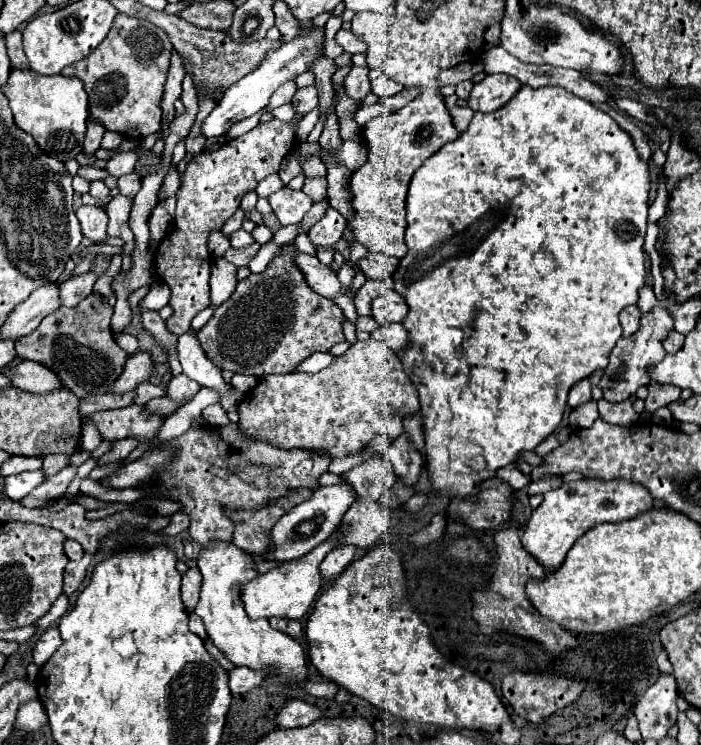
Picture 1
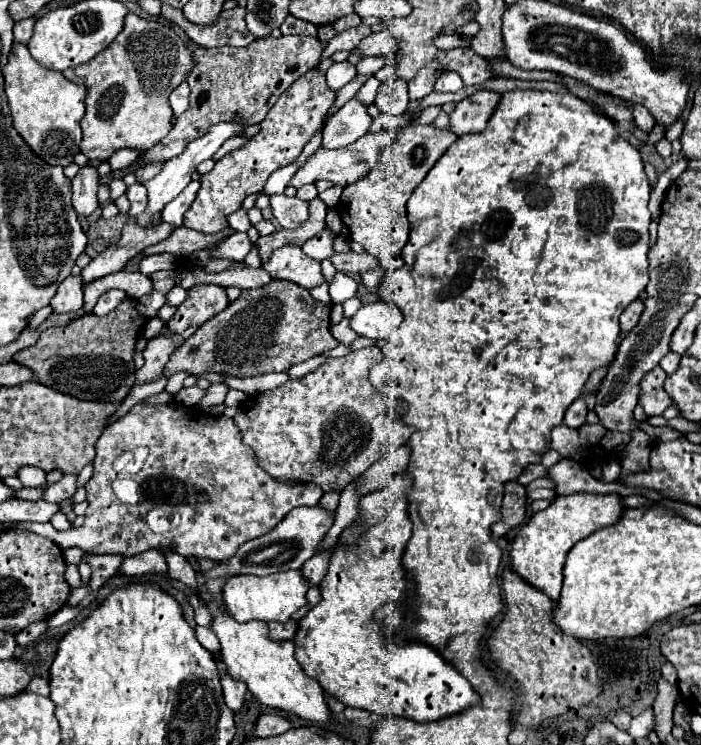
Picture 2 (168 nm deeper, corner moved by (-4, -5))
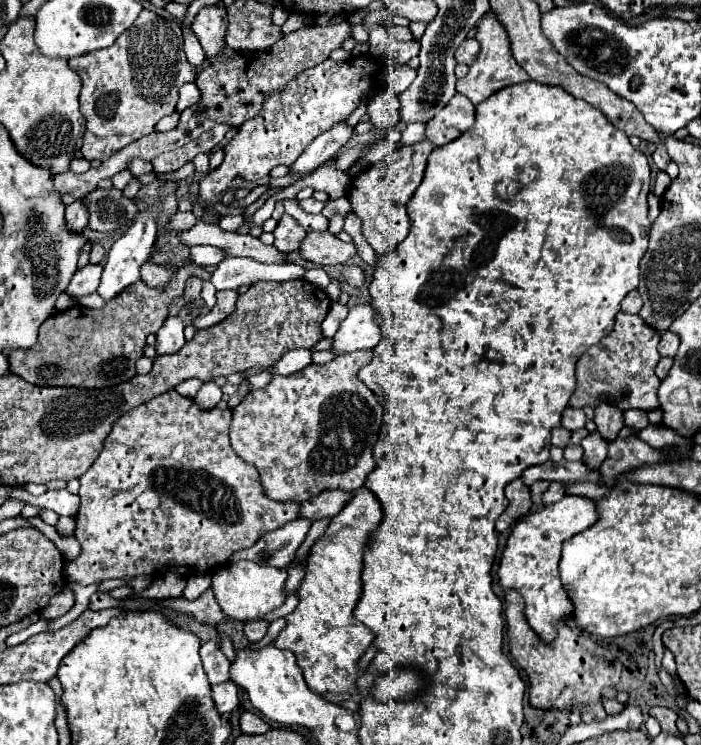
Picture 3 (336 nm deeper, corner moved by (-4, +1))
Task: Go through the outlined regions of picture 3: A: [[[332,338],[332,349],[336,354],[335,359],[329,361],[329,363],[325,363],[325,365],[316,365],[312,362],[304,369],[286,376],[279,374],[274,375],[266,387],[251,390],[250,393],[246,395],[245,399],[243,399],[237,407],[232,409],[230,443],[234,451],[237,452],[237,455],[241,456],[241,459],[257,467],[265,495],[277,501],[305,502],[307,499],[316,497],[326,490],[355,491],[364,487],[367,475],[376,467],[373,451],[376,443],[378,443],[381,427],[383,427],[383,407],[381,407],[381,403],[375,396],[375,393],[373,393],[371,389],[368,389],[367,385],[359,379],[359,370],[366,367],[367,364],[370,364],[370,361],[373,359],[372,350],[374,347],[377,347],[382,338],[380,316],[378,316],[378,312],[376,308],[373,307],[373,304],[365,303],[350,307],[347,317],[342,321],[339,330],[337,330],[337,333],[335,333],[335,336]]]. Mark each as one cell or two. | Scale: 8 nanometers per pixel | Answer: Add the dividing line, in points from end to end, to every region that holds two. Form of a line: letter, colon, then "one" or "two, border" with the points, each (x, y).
A: two, border (371, 350), (364, 348), (336, 355)

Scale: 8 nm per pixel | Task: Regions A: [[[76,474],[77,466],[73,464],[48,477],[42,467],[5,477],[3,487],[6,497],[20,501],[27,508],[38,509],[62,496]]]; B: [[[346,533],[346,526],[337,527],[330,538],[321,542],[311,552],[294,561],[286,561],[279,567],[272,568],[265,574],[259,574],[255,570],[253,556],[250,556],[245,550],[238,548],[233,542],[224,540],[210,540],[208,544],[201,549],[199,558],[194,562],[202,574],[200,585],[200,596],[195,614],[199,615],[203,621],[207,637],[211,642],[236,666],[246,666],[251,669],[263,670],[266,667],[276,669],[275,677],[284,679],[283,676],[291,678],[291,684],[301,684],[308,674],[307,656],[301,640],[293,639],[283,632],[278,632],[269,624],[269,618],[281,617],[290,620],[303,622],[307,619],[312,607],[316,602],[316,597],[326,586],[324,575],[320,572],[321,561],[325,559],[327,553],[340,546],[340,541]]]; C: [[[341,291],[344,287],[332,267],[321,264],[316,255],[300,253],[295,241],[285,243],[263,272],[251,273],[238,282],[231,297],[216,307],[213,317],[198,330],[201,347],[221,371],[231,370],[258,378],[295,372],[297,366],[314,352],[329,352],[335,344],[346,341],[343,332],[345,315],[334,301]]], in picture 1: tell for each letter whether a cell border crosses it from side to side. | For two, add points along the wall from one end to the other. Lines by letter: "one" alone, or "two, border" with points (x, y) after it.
A: two, border (46, 477), (33, 489), (20, 501)
B: two, border (259, 574), (239, 590), (240, 599), (249, 616), (263, 616), (268, 619)
C: two, border (299, 252), (294, 262), (301, 270), (305, 282), (317, 294), (333, 300)

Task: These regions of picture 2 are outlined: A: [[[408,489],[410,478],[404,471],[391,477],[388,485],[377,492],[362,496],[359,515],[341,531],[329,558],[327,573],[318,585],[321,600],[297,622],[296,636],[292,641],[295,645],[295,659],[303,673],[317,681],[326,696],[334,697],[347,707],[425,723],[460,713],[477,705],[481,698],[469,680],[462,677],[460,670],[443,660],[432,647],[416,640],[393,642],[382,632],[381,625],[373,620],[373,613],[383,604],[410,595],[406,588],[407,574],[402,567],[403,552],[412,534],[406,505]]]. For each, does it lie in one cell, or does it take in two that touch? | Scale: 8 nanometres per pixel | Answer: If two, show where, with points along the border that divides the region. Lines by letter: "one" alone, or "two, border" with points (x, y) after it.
A: one

